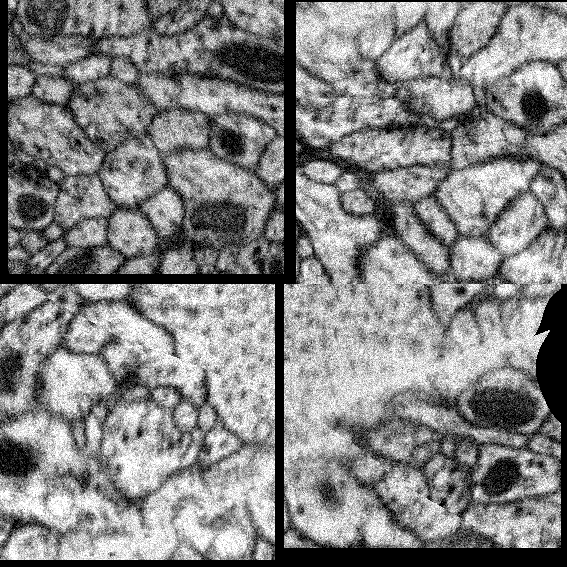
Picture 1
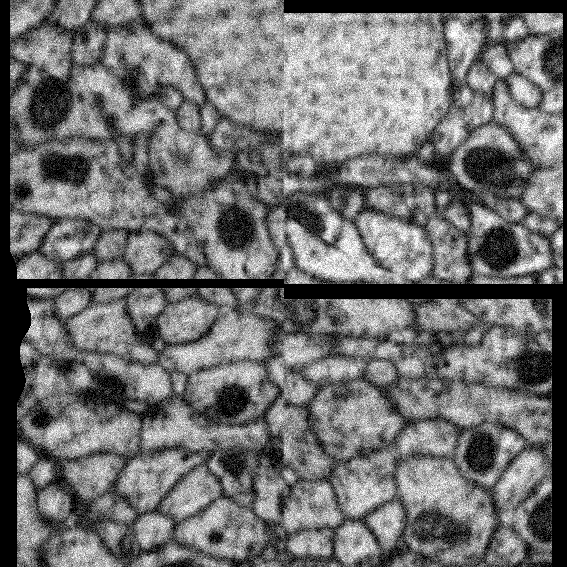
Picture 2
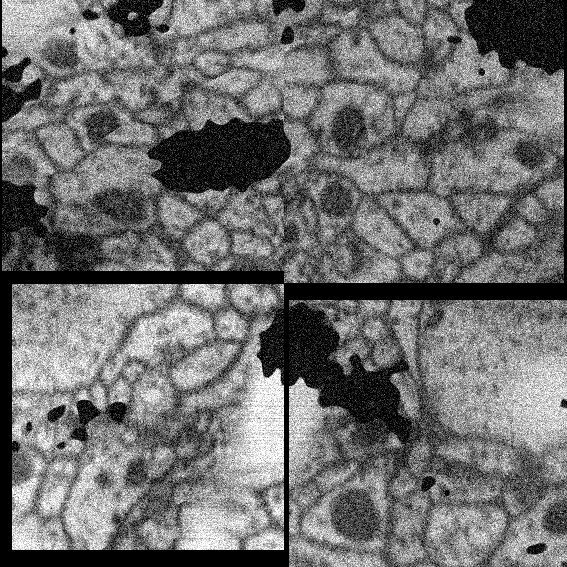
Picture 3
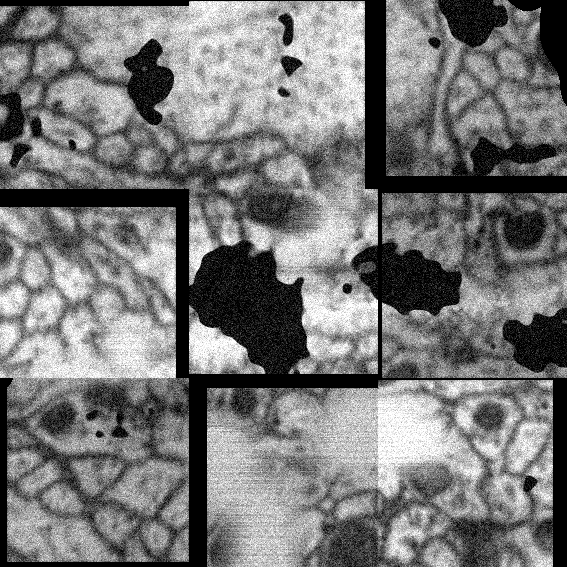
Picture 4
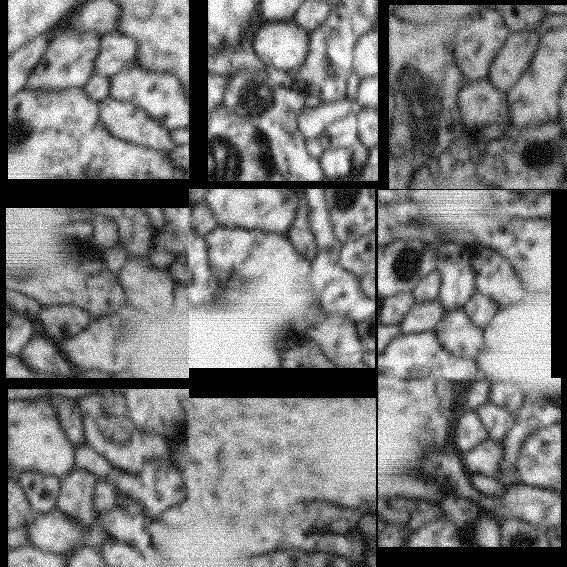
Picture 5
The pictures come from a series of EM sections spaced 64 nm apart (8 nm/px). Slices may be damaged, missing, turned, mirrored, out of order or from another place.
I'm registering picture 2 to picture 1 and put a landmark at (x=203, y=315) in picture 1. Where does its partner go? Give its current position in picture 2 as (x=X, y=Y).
(x=219, y=24)

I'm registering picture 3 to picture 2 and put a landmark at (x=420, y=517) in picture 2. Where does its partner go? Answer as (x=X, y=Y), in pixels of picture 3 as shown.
(x=128, y=199)

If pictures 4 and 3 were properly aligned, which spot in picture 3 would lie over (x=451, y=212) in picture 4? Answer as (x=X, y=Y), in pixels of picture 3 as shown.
(x=408, y=495)

